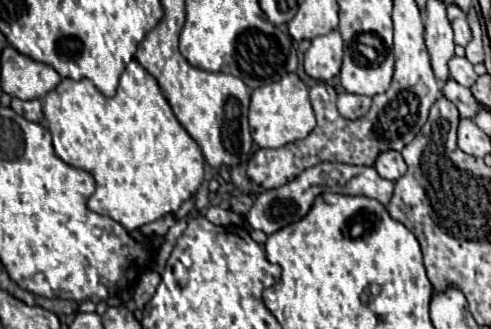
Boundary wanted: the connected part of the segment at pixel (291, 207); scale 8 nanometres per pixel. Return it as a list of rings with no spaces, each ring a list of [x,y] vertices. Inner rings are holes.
[[[320,162],[312,168],[306,168],[304,172],[300,172],[294,180],[290,180],[288,184],[282,184],[280,188],[270,188],[270,190],[262,190],[250,212],[246,214],[246,228],[254,228],[254,230],[262,230],[266,234],[274,234],[280,228],[286,228],[288,224],[294,224],[296,220],[302,220],[318,194],[322,192],[334,192],[334,194],[346,194],[346,196],[368,196],[374,200],[380,200],[380,204],[388,204],[392,198],[392,190],[394,184],[390,180],[384,180],[378,176],[378,172],[370,166],[350,166],[350,164],[340,164],[340,162]]]

